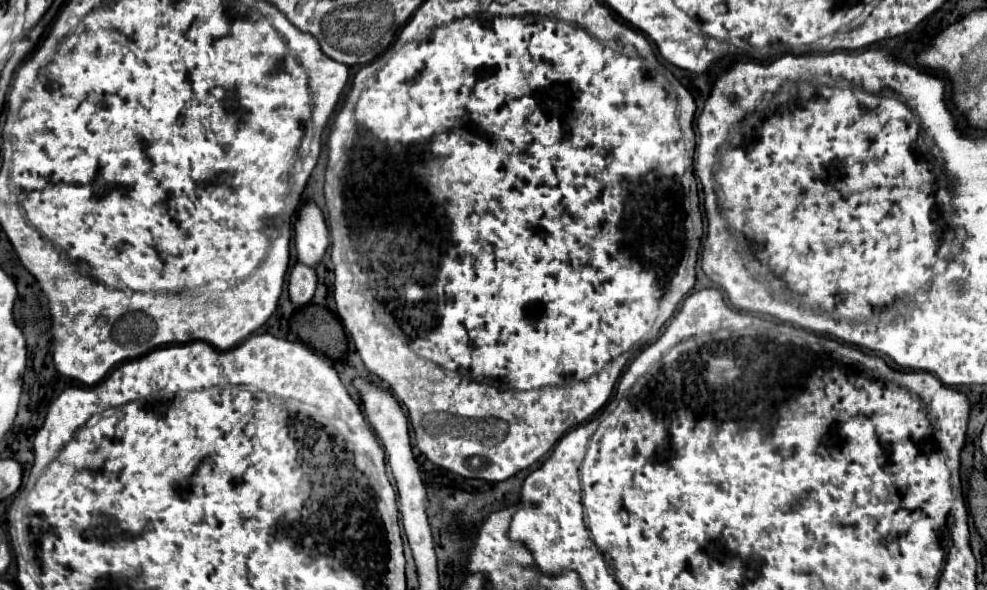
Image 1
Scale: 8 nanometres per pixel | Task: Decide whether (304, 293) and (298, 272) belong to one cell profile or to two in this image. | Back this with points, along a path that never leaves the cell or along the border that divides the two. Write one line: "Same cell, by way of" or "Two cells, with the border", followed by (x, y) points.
Same cell, by way of (303, 283)

